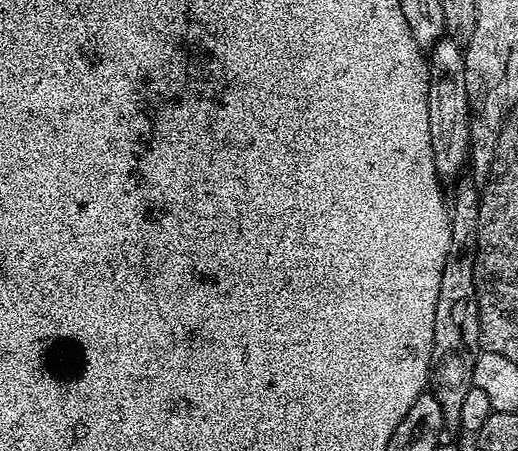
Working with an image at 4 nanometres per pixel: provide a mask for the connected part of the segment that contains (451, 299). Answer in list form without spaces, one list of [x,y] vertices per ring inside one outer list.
[[[460,178],[455,181],[456,197],[450,200],[450,250],[446,254],[446,266],[442,266],[442,282],[438,282],[438,306],[434,310],[434,343],[432,343],[432,371],[430,384],[434,394],[442,406],[445,425],[459,425],[462,414],[462,401],[466,398],[466,390],[473,388],[472,375],[477,353],[481,351],[480,311],[474,286],[474,258],[478,246],[478,214],[480,213],[481,189],[472,180]]]

